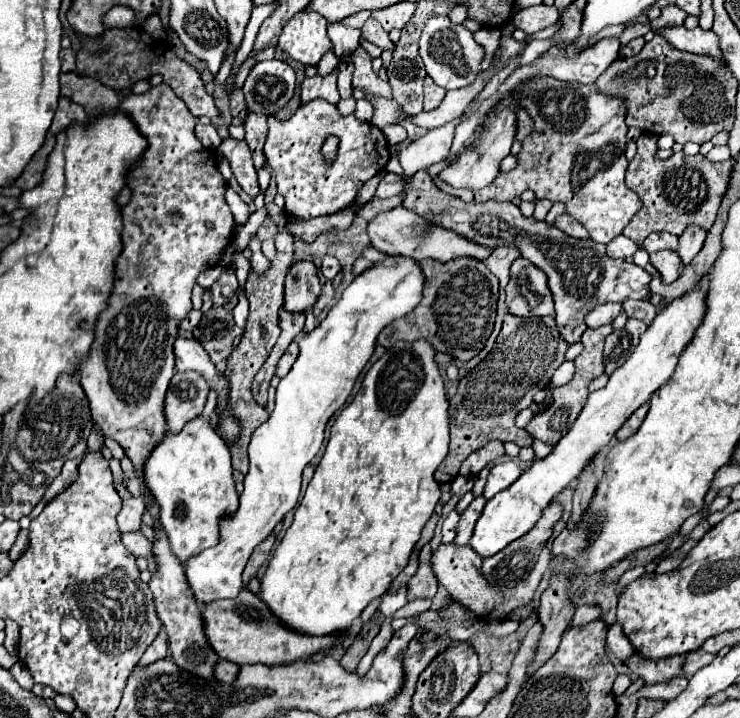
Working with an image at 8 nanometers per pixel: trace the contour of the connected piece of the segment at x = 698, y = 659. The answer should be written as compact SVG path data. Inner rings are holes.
M702 649L690 653L690 655L686 657L686 663L684 663L684 675L686 675L686 677L692 677L698 669L706 667L712 659L716 659L716 655L706 653L706 651L702 651Z

